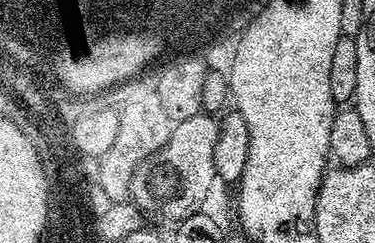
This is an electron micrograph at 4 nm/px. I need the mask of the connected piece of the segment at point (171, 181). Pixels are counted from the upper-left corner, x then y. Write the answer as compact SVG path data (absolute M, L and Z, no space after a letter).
M199 112L193 115L193 119L174 122L169 139L153 155L141 159L132 173L129 181L128 198L130 204L135 204L139 209L156 209L159 213L164 213L167 217L182 219L192 211L198 210L199 205L207 197L207 192L211 189L211 184L217 181L215 171L215 160L213 151L217 143L217 133L219 131L219 121L212 114Z

